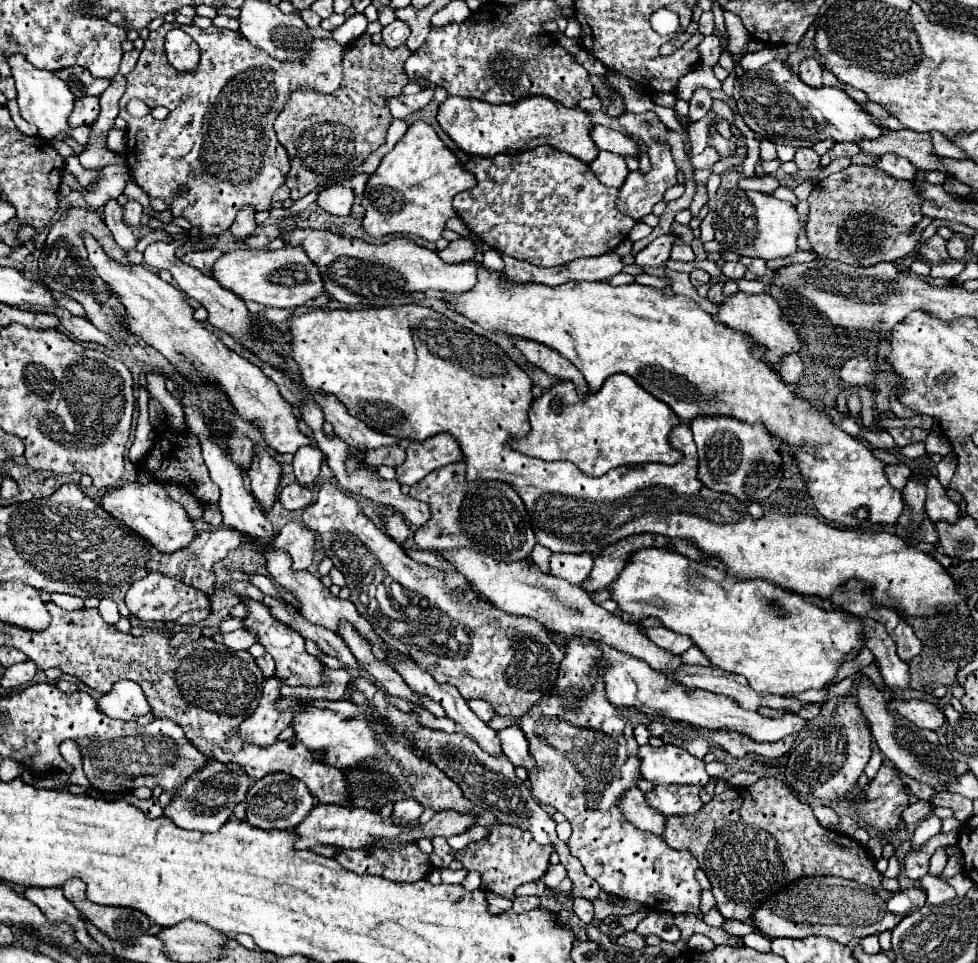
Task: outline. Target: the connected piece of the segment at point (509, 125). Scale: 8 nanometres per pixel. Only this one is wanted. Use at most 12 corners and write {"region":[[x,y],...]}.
{"region":[[450,96],[438,124],[472,156],[542,144],[586,164],[590,116],[546,96]]}

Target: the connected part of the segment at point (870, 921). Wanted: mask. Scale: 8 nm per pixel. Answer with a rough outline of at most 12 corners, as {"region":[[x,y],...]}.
{"region":[[802,878],[756,908],[770,938],[840,944],[892,930],[920,888]]}

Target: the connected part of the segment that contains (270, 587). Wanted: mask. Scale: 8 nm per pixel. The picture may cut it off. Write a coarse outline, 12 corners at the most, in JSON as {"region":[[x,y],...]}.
{"region":[[248,574],[248,582],[264,594],[284,600],[268,576]]}

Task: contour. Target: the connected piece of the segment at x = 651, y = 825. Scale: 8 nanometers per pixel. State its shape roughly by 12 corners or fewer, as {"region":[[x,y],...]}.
{"region":[[638,788],[622,796],[620,808],[636,828],[662,836],[666,816],[648,806]]}

